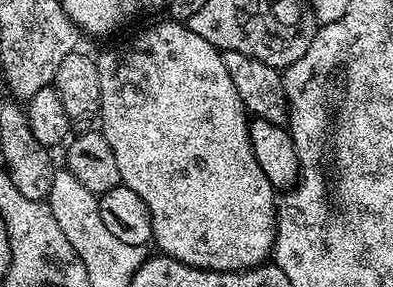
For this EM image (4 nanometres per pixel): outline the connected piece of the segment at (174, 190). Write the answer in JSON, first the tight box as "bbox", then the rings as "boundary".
{"bbox":[97,21,276,271],"boundary":[[[165,21],[142,31],[123,51],[106,51],[97,56],[100,73],[100,130],[108,145],[112,145],[112,153],[116,153],[116,169],[120,169],[122,183],[137,193],[140,201],[148,205],[148,213],[152,217],[153,246],[161,254],[172,257],[189,267],[199,267],[209,271],[247,271],[249,267],[261,267],[271,258],[274,250],[274,225],[276,222],[276,188],[264,177],[264,169],[256,165],[256,157],[250,144],[250,119],[246,107],[240,101],[240,93],[236,93],[236,85],[232,85],[232,77],[228,77],[228,69],[224,69],[222,52],[217,47],[208,45],[204,37],[192,33],[192,29],[184,23]]]}

